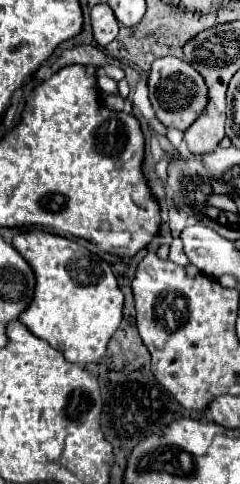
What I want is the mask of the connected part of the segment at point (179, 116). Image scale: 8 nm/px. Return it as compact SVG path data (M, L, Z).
M175 56L157 58L151 64L147 86L149 86L149 100L153 104L155 116L167 128L187 130L187 126L191 126L191 122L195 122L195 118L203 112L203 106L207 102L207 86L203 84L203 76L197 74L189 62Z

